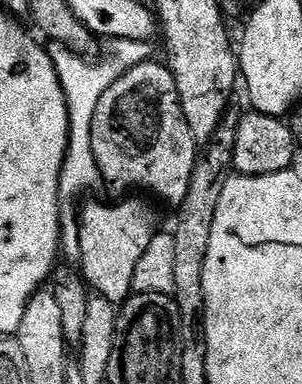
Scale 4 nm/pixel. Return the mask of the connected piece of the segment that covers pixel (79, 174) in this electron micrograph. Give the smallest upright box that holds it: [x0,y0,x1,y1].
[52,39,152,199]

